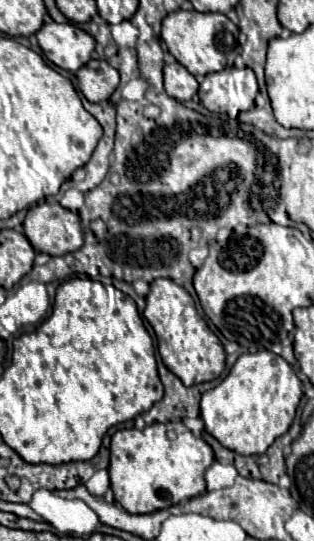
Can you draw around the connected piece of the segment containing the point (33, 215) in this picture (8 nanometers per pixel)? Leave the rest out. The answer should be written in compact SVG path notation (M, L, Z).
M53 199L33 205L27 211L23 228L35 251L47 255L65 255L83 245L83 231L77 213L61 207Z

